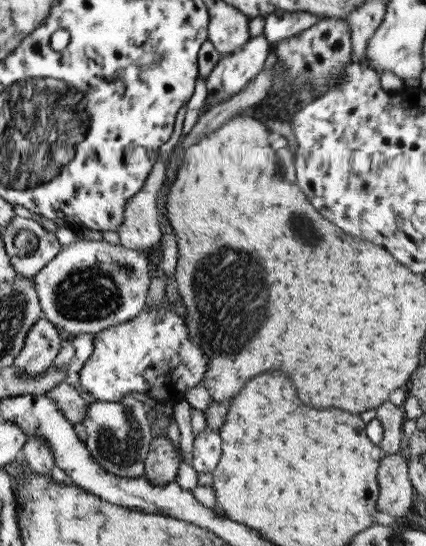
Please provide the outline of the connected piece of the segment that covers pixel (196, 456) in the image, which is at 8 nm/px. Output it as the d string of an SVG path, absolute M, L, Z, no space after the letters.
M204 428L197 435L193 435L190 466L196 472L210 472L218 462L220 443L219 434L208 428Z

